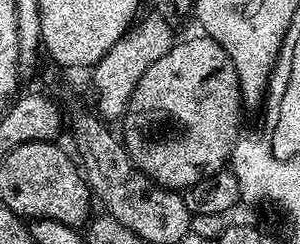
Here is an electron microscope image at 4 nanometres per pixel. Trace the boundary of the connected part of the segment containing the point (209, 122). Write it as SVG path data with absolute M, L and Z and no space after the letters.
M200 37L201 39L185 39L174 42L173 47L167 53L163 53L163 57L159 57L159 61L155 61L155 65L151 65L151 69L147 69L147 73L143 73L143 77L139 77L139 81L135 85L135 89L131 93L129 103L126 105L123 118L120 120L120 134L123 136L123 142L127 153L131 157L131 161L142 175L152 179L158 187L167 187L171 191L184 192L186 188L210 178L213 174L226 170L227 164L230 162L233 147L237 144L239 136L242 134L241 128L241 111L243 112L243 104L237 89L237 74L235 73L235 65L231 61L231 57L221 48L221 44L208 37Z

